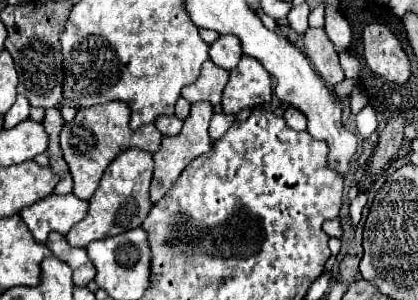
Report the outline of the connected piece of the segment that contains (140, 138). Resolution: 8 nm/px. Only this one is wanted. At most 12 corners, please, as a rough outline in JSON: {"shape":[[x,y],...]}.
{"shape":[[111,101],[83,107],[61,131],[75,197],[89,201],[121,151],[159,151],[149,123]]}

